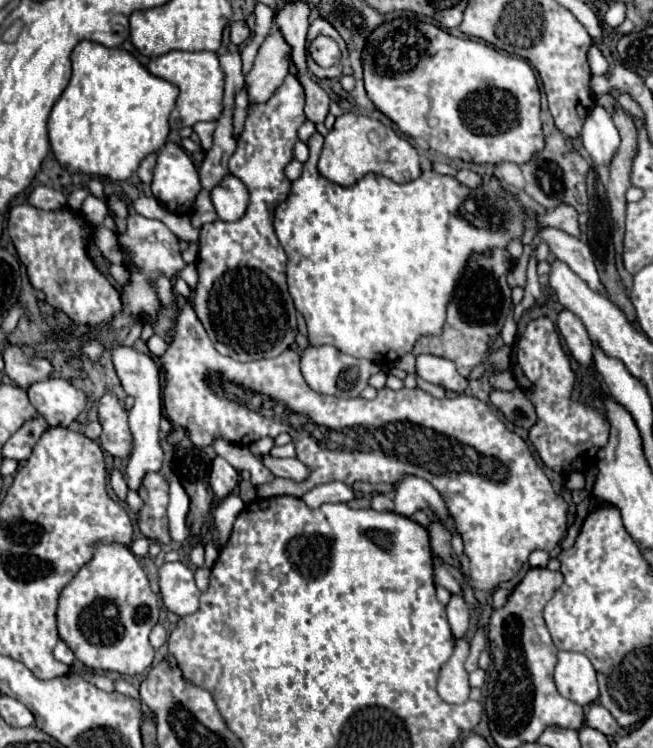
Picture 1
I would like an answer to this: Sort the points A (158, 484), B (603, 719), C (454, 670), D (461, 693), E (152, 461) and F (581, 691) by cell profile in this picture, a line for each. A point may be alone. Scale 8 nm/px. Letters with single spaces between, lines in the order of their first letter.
A
B
C D
E
F

